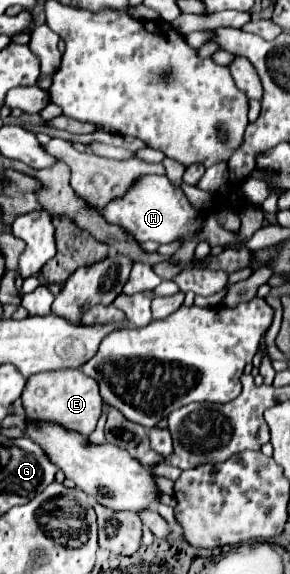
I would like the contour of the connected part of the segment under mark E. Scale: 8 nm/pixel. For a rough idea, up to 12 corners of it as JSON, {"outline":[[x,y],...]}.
{"outline":[[80,370],[28,378],[32,424],[90,436],[104,412],[98,382]]}

